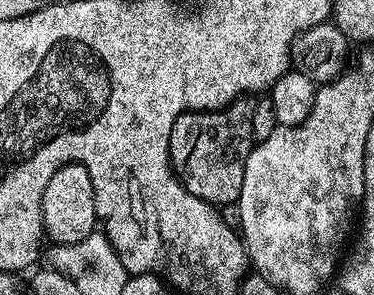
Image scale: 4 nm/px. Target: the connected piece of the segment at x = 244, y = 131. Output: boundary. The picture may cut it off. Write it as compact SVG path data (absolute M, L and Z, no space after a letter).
M245 95L218 109L184 113L174 123L166 157L172 160L172 172L190 195L198 195L198 199L217 207L235 206L239 202L246 159L254 144L251 131L254 109L253 98Z

